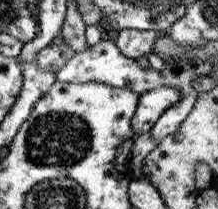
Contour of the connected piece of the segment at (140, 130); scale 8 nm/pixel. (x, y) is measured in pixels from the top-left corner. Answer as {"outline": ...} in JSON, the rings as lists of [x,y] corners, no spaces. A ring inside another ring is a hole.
{"outline":[[[164,85],[139,96],[136,112],[132,117],[132,128],[136,136],[150,131],[159,116],[180,100],[180,89]]]}

